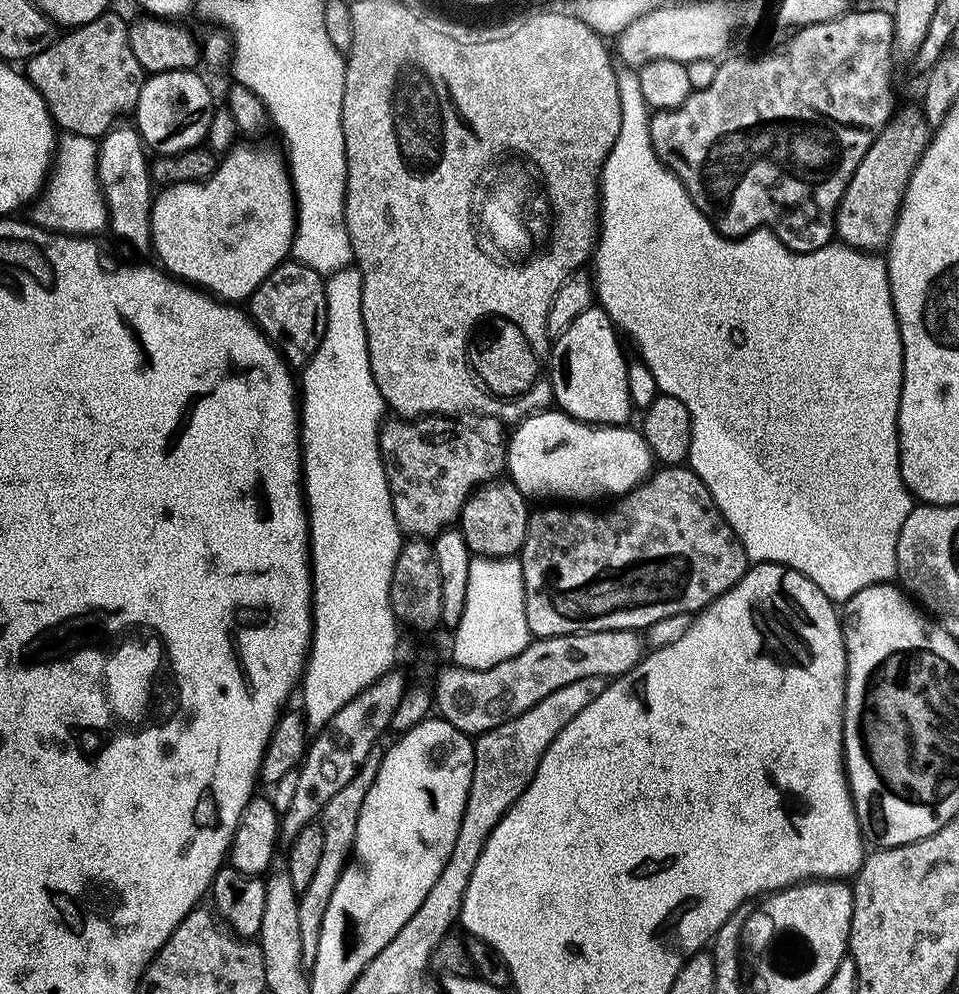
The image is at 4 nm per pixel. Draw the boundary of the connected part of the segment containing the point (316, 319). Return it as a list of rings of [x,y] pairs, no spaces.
[[[299,262],[280,264],[252,291],[246,308],[265,336],[292,366],[303,366],[318,350],[326,334],[325,277]]]

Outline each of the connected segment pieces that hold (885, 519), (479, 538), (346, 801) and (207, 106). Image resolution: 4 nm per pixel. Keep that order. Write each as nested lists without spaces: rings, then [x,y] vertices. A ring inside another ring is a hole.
[[[620,70],[617,71],[616,81],[618,82],[618,94],[620,95],[622,126],[620,127],[618,138],[606,158],[604,168],[600,171],[601,201],[608,202],[608,200],[612,200],[612,204],[605,203],[603,205],[598,221],[598,239],[594,249],[594,264],[596,260],[594,296],[598,301],[599,307],[606,310],[606,314],[612,319],[612,323],[616,325],[617,329],[625,337],[628,335],[632,339],[633,346],[640,351],[639,359],[649,368],[650,374],[656,379],[659,391],[663,395],[678,398],[678,402],[682,402],[686,406],[686,410],[690,410],[692,441],[690,442],[690,454],[686,461],[687,467],[691,468],[694,474],[698,474],[698,478],[702,478],[706,490],[710,490],[710,498],[714,498],[714,502],[718,506],[722,518],[726,518],[730,530],[734,530],[734,534],[742,542],[744,552],[747,554],[749,561],[759,562],[761,564],[784,564],[788,568],[798,570],[798,574],[810,578],[814,582],[814,586],[818,586],[818,590],[822,590],[822,594],[826,594],[826,598],[830,598],[834,602],[846,601],[854,594],[861,592],[863,588],[868,588],[872,584],[887,584],[895,581],[897,579],[895,550],[898,546],[899,531],[902,530],[903,522],[905,522],[907,515],[910,514],[914,507],[914,497],[908,491],[908,487],[904,484],[904,479],[900,473],[900,437],[896,435],[896,419],[898,418],[898,410],[900,409],[900,387],[902,386],[902,378],[904,377],[904,355],[902,354],[902,342],[900,341],[900,323],[894,318],[896,311],[892,305],[887,263],[879,255],[860,252],[856,248],[849,248],[843,242],[833,242],[825,248],[819,248],[813,252],[791,252],[767,228],[758,228],[755,232],[748,232],[739,238],[721,236],[716,231],[716,227],[712,225],[711,220],[701,214],[696,203],[688,197],[688,192],[684,189],[684,183],[680,181],[680,177],[668,167],[665,161],[656,155],[656,151],[652,145],[652,139],[650,138],[650,109],[648,103],[642,98],[642,86],[640,85],[639,75],[632,70]]]
[[[501,478],[491,484],[482,484],[460,511],[458,529],[465,539],[471,555],[486,560],[507,560],[519,557],[526,542],[526,530],[530,515],[529,497],[521,494],[515,484]]]
[[[373,750],[366,754],[366,762],[358,766],[358,774],[330,798],[330,802],[324,804],[318,823],[322,830],[322,859],[318,862],[318,870],[314,878],[310,878],[310,886],[299,893],[298,926],[301,930],[301,950],[305,957],[311,958],[316,955],[318,946],[318,934],[322,926],[322,918],[326,918],[326,906],[330,906],[330,897],[334,895],[334,886],[338,886],[338,878],[348,865],[356,846],[356,831],[358,830],[358,818],[362,814],[362,802],[366,802],[366,794],[370,794],[370,786],[374,786],[374,778],[380,769],[380,763],[384,752]]]
[[[196,70],[158,72],[145,79],[138,94],[134,127],[153,153],[169,156],[189,152],[205,143],[204,135],[212,124],[212,92],[198,73]]]

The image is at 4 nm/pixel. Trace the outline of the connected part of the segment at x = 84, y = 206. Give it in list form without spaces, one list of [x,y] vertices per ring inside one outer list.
[[[64,134],[59,137],[51,173],[43,192],[31,205],[31,223],[49,232],[62,232],[65,236],[95,237],[96,232],[108,228],[108,206],[100,191],[100,178],[96,173],[98,144],[91,136]]]

